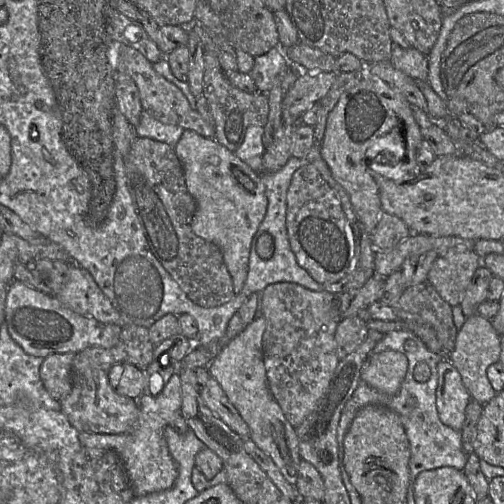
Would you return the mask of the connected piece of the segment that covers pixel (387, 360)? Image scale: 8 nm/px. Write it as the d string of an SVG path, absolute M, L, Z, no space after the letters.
M399 352L371 353L361 368L361 381L387 396L394 396L401 388L407 366L406 356Z

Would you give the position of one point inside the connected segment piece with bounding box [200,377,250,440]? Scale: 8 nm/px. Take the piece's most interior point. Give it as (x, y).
(212, 394)

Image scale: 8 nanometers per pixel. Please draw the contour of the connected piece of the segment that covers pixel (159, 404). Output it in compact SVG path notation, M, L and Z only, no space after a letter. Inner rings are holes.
M174 373L156 395L142 394L138 399L139 414L132 430L122 434L78 432L81 447L109 448L122 459L135 496L163 491L171 488L178 476L177 466L170 455L164 437L164 429L181 405L181 381L179 373Z

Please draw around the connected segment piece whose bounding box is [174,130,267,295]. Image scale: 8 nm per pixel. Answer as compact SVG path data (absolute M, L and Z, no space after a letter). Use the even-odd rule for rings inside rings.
M193 130L184 131L174 150L183 168L186 189L197 205L191 229L220 249L237 295L247 278L252 240L267 211L262 174L254 172L214 138L202 137Z

